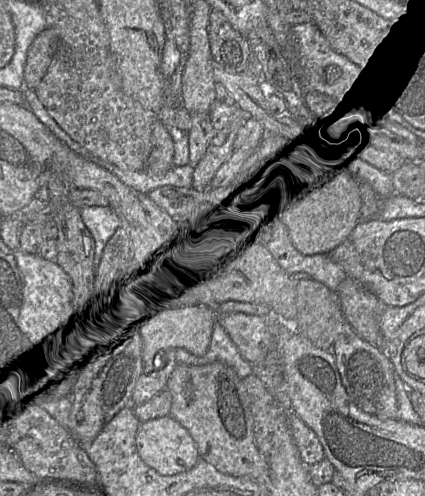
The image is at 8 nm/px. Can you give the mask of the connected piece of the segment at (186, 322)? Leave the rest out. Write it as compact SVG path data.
M216 306L174 307L160 309L138 316L135 333L140 344L140 359L146 365L160 350L183 348L195 356L205 354L215 322L212 310Z

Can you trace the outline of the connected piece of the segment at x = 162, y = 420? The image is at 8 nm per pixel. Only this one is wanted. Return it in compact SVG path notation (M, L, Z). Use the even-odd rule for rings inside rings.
M170 415L141 422L135 446L143 462L163 476L173 476L191 469L200 459L197 446L186 428Z

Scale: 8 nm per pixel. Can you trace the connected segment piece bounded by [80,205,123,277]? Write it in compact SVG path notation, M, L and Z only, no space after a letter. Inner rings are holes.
M110 205L85 207L80 210L80 213L83 223L95 242L94 264L98 277L104 249L116 230L122 226L123 221Z

